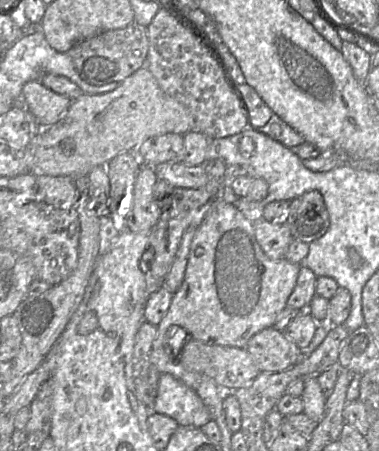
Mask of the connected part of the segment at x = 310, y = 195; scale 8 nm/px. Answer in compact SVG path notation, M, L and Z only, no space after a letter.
M310 191L289 202L286 219L293 239L311 243L329 229L330 218L324 199L318 191Z

